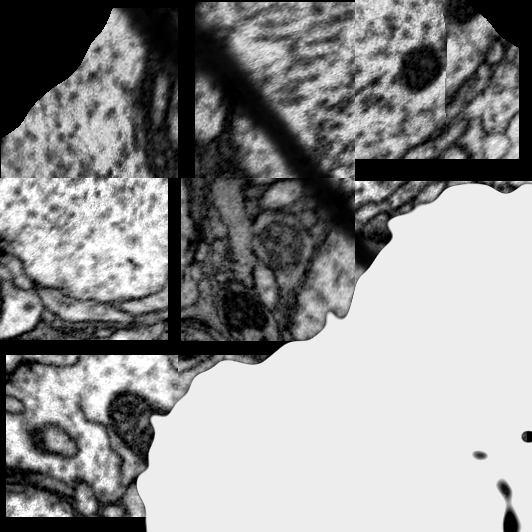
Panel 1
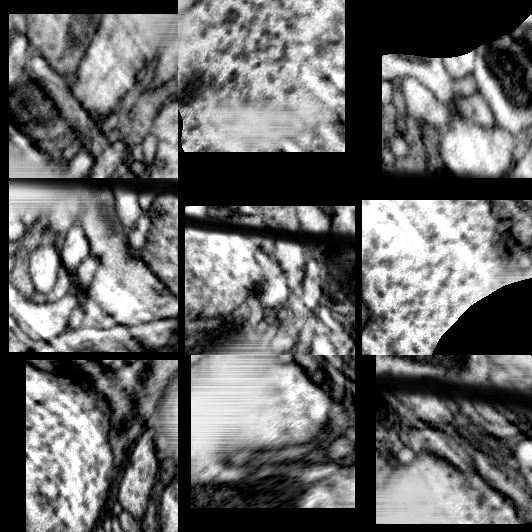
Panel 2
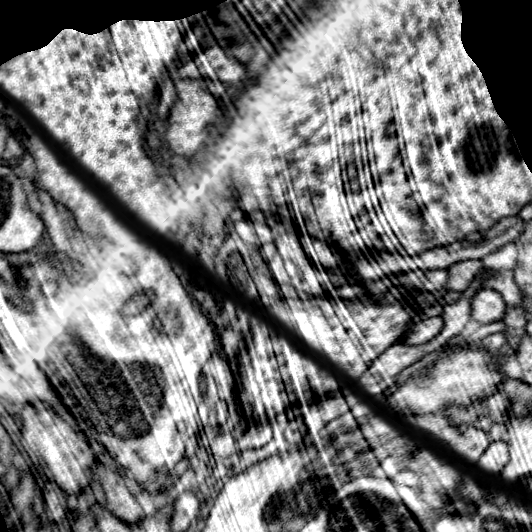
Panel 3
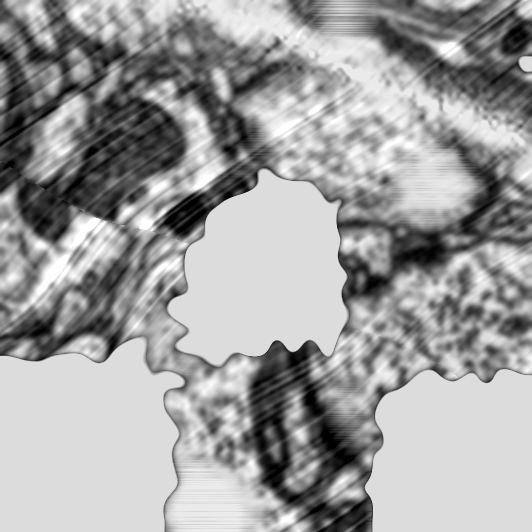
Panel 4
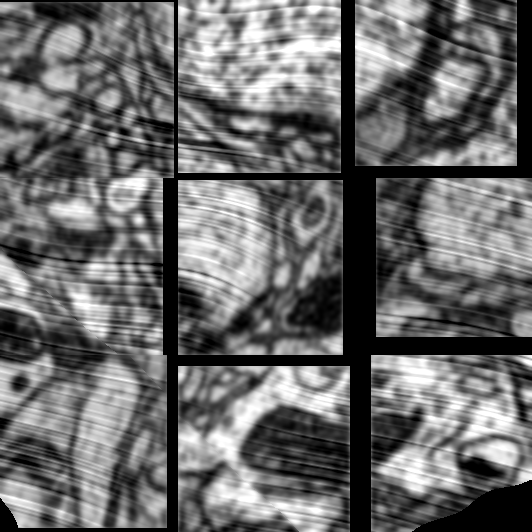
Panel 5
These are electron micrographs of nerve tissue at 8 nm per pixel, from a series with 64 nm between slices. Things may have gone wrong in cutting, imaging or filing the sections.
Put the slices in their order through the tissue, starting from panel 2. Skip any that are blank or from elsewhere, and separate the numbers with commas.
2, 5, 3, 1, 4

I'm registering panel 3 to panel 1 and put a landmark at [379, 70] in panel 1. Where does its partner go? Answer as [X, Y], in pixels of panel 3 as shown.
[444, 133]

